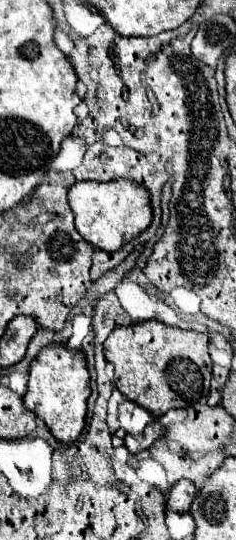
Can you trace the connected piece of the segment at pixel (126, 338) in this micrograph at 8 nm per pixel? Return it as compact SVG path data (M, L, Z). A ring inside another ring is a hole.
M155 320L117 326L105 340L105 358L115 366L117 390L153 414L185 408L209 392L211 358L209 338L193 330L171 328Z

